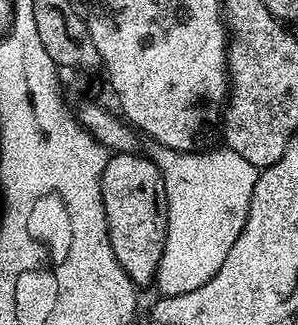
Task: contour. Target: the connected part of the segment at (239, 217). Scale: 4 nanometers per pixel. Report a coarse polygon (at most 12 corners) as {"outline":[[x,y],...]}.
{"outline":[[150,142],[169,224],[155,287],[199,289],[243,233],[259,168]]}

